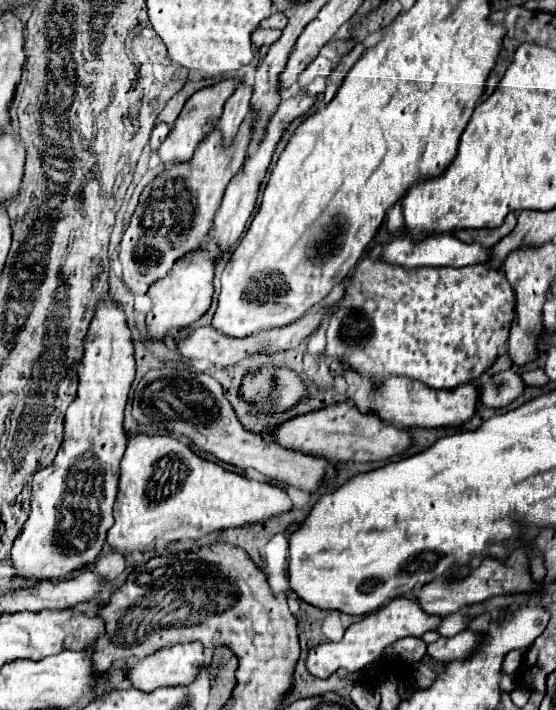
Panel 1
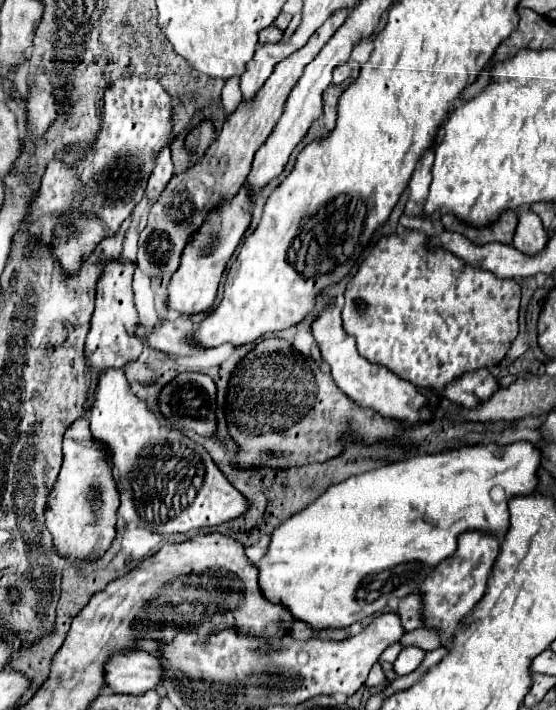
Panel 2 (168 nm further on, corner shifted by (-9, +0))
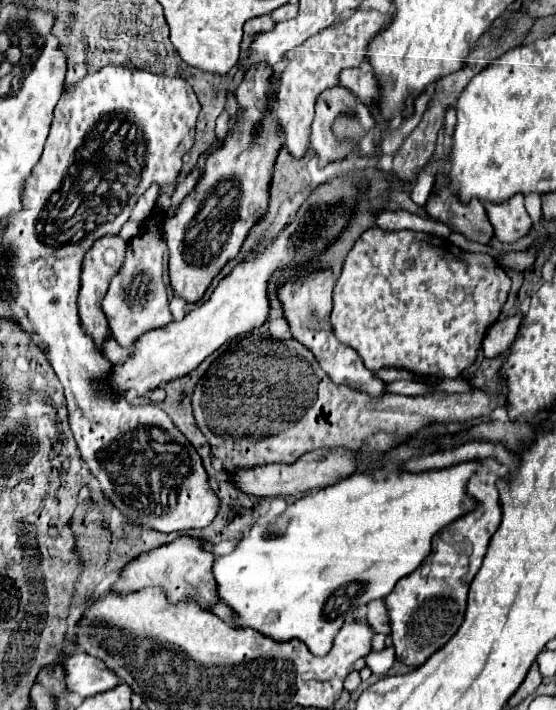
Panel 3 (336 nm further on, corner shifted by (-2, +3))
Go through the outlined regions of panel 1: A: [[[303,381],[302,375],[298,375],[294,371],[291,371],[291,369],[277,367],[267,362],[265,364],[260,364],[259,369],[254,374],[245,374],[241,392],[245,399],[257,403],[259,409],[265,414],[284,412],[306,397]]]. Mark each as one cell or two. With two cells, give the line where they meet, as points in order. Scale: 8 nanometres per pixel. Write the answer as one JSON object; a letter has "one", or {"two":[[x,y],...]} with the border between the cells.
{"A":"one"}

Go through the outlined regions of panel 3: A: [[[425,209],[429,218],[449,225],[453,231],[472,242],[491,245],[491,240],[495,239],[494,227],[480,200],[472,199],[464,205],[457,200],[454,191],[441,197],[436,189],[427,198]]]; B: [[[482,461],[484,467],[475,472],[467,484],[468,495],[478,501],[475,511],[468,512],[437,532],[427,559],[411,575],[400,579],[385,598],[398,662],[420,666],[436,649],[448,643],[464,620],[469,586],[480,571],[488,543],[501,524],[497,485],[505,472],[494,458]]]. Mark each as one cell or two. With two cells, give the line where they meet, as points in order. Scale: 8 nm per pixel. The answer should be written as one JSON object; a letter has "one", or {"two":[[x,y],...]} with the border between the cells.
{"A":"one","B":"one"}

